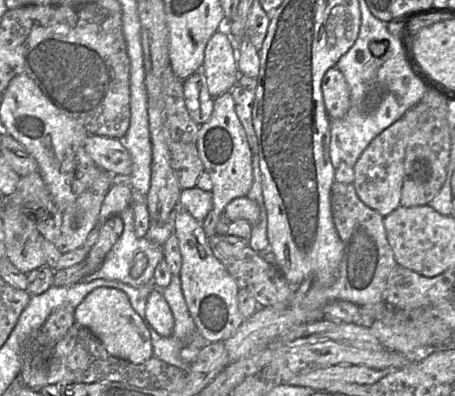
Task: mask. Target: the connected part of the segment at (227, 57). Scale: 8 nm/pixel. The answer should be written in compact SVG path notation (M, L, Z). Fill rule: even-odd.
M219 29L209 39L201 72L205 76L208 91L213 98L231 92L238 83L240 72L237 54L238 47L226 32Z

